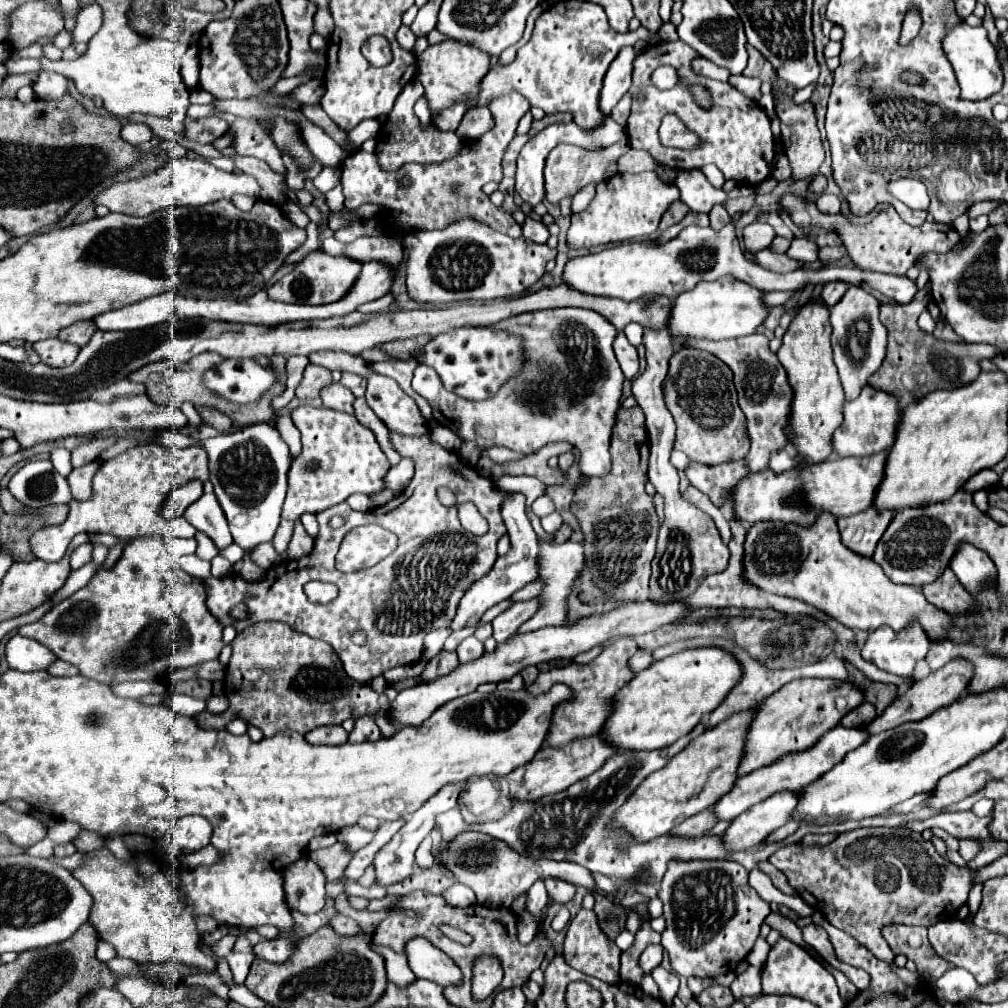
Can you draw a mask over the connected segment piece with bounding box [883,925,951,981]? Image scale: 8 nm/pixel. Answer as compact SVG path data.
M887 925L887 927L883 927L883 937L895 953L903 953L907 959L915 961L919 973L927 981L935 981L947 969L951 969L951 963L941 959L929 945L925 927Z

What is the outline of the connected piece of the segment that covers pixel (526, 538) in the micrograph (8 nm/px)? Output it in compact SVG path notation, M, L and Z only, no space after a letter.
M505 493L507 495L507 503L503 503L503 521L505 521L505 527L507 527L507 533L511 537L511 549L499 557L495 561L495 567L479 581L475 581L463 595L459 607L457 607L457 615L451 623L451 629L461 629L461 627L467 627L467 625L475 625L481 615L501 603L503 599L511 597L515 591L519 591L521 587L525 587L527 583L531 583L535 577L537 577L537 567L535 567L535 557L537 557L537 535L529 523L529 517L527 517L527 507L525 507L525 495L523 493Z

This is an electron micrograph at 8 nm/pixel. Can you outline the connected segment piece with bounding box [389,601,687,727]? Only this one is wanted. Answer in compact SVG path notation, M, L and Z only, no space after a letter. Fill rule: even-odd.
M643 601L643 603L623 603L607 613L593 613L589 617L581 617L575 623L567 623L567 625L557 625L557 627L541 627L537 631L529 631L523 635L513 635L511 639L507 639L505 643L497 645L493 653L483 653L479 659L459 665L457 669L453 669L449 675L437 677L433 681L425 681L417 687L411 689L401 689L399 695L395 697L395 701L389 703L389 711L391 711L391 719L399 725L419 725L423 723L439 705L467 695L471 691L475 691L481 683L499 683L505 679L511 679L513 675L521 673L525 667L529 665L539 665L539 663L547 663L553 659L561 659L561 661L573 661L579 653L589 651L597 645L603 645L605 641L623 637L623 635L643 635L643 633L651 633L655 629L659 629L665 623L675 623L679 619L685 619L687 611L683 609L681 603L669 603L669 605L655 605L651 601Z

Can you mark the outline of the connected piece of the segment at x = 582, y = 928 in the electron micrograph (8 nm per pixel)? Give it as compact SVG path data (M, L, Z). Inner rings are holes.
M581 909L569 923L565 941L563 941L563 959L573 969L593 975L605 983L617 983L619 981L619 955L621 949L615 945L613 939L605 935L605 931L599 927L599 919L593 909Z

